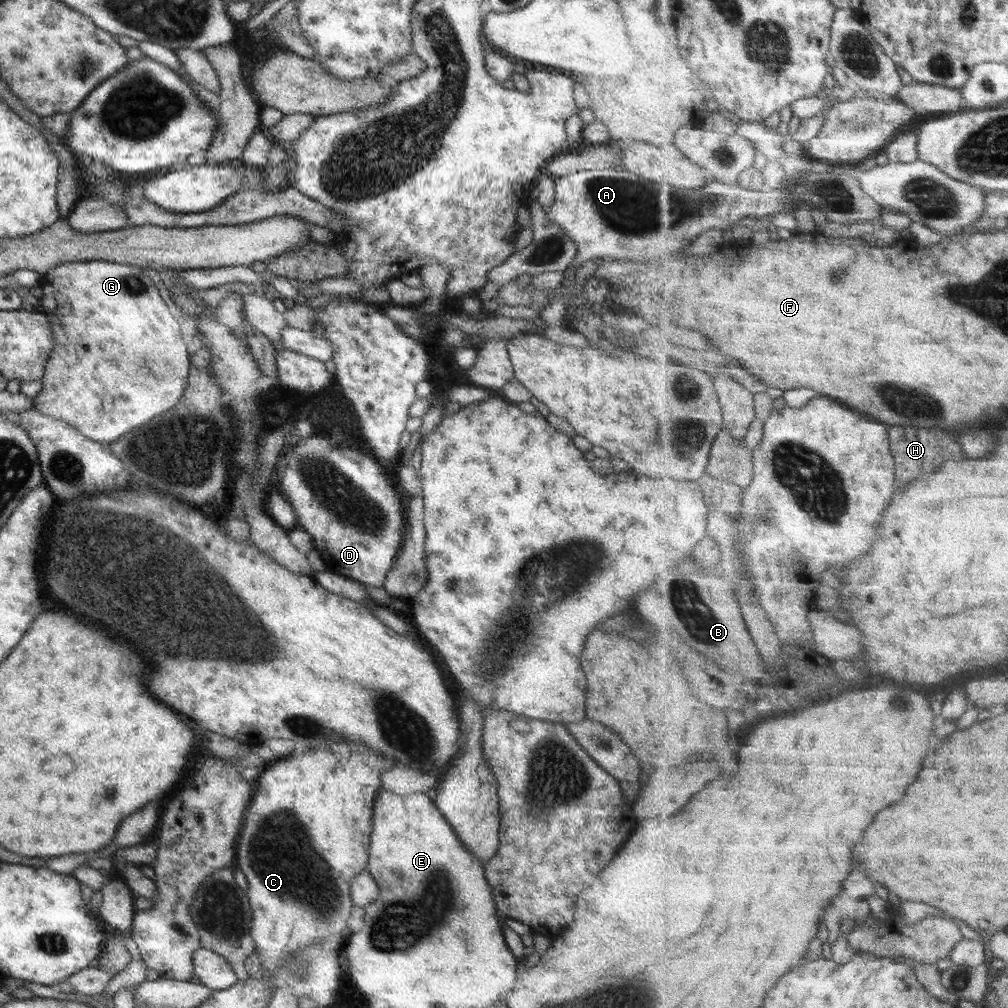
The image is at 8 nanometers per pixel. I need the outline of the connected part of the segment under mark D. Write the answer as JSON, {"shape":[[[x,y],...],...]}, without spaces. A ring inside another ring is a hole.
{"shape":[[[314,434],[307,438],[289,438],[276,466],[281,472],[279,494],[291,505],[297,526],[309,534],[326,569],[371,588],[382,586],[403,544],[403,516],[392,473],[387,472],[373,456],[354,447],[330,446],[327,439]]]}

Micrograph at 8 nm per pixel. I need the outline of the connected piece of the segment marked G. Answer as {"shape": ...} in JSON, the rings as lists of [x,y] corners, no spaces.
{"shape":[[[90,261],[90,262],[67,262],[55,264],[47,274],[43,275],[43,280],[39,284],[43,289],[43,294],[39,298],[39,312],[47,318],[49,329],[51,329],[52,343],[48,357],[43,363],[43,376],[40,378],[41,388],[33,398],[33,405],[30,406],[37,412],[50,416],[55,420],[62,420],[72,426],[79,434],[87,440],[98,442],[103,445],[109,444],[116,438],[122,436],[136,426],[145,425],[155,416],[173,408],[177,405],[183,395],[183,390],[187,386],[189,359],[185,351],[185,342],[179,331],[180,322],[171,317],[165,302],[161,300],[157,288],[153,282],[142,274],[141,268],[134,265],[123,265],[115,262]]]}

